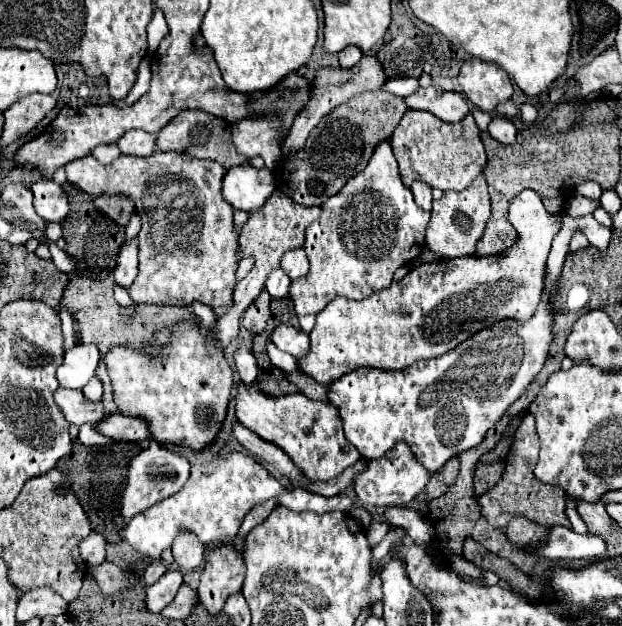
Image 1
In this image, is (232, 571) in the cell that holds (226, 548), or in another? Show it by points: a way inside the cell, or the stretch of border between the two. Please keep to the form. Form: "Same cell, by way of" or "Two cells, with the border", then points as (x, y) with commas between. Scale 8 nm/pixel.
Same cell, by way of (231, 561)

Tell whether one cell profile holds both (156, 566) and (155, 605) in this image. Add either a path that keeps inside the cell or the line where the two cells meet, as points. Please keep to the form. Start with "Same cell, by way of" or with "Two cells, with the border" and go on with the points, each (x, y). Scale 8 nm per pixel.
Two cells, with the border (146, 588), (150, 587), (150, 584), (157, 582), (168, 571), (168, 568), (170, 567)

